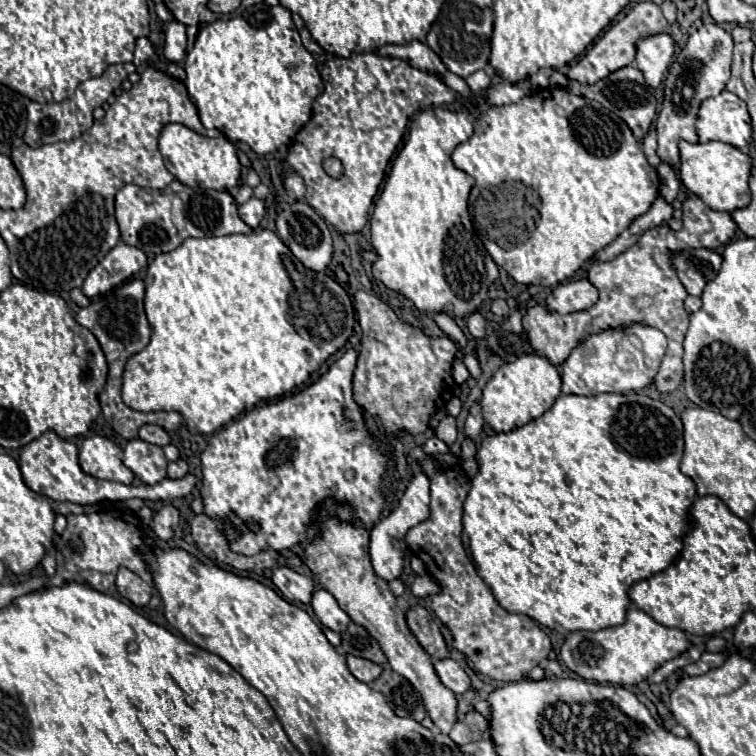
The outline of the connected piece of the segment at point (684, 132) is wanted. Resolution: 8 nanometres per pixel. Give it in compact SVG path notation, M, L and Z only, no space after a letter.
M708 23L690 35L686 47L678 53L676 61L670 65L664 79L664 103L656 121L658 155L664 163L676 165L680 161L680 153L678 153L680 139L698 143L698 133L696 133L698 109L704 99L718 95L726 89L726 83L730 79L732 47L734 41L730 31L726 31L716 23Z

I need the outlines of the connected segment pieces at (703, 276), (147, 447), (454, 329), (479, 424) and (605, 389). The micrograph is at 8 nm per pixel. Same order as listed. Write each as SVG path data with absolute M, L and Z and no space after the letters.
M684 249L678 253L670 253L672 269L676 271L680 283L686 287L690 295L702 295L704 285L714 279L722 257L710 249Z
M136 438L128 441L124 449L124 465L146 485L156 485L166 477L168 461L162 447Z
M442 312L435 314L433 319L446 335L448 335L452 340L455 339L455 342L457 342L458 345L461 347L466 346L467 338L452 317L447 313Z
M480 399L472 403L470 407L470 413L468 413L468 419L466 419L466 425L464 425L464 431L468 437L472 439L478 439L484 431L484 417L482 417L482 407L480 407Z
M634 323L630 327L610 327L592 333L586 341L572 349L562 363L562 391L574 395L626 393L640 391L654 383L660 361L666 351L666 337L656 327Z

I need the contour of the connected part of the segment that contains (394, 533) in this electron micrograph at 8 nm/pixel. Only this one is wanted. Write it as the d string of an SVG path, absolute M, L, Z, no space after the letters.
M418 473L412 483L408 485L408 489L404 491L398 507L384 519L380 519L372 533L370 533L370 559L372 559L372 567L374 573L378 577L382 577L384 581L392 581L396 579L402 569L404 569L404 551L408 549L404 543L404 535L410 527L414 527L414 523L420 523L422 519L426 519L426 515L430 513L428 509L430 503L430 479L426 479L424 473Z

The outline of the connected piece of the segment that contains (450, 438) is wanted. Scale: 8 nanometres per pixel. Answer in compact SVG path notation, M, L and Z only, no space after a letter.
M446 417L436 427L436 437L442 439L446 445L452 445L456 441L456 435L458 435L458 429L456 429L456 421L454 419L448 419Z

